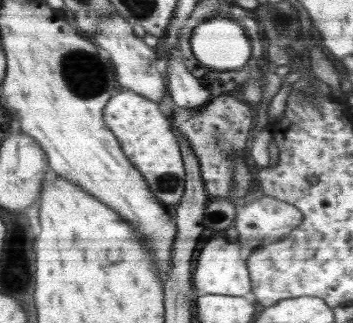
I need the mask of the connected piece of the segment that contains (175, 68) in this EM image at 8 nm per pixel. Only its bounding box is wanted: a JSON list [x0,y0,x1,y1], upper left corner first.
[166,52,213,109]

